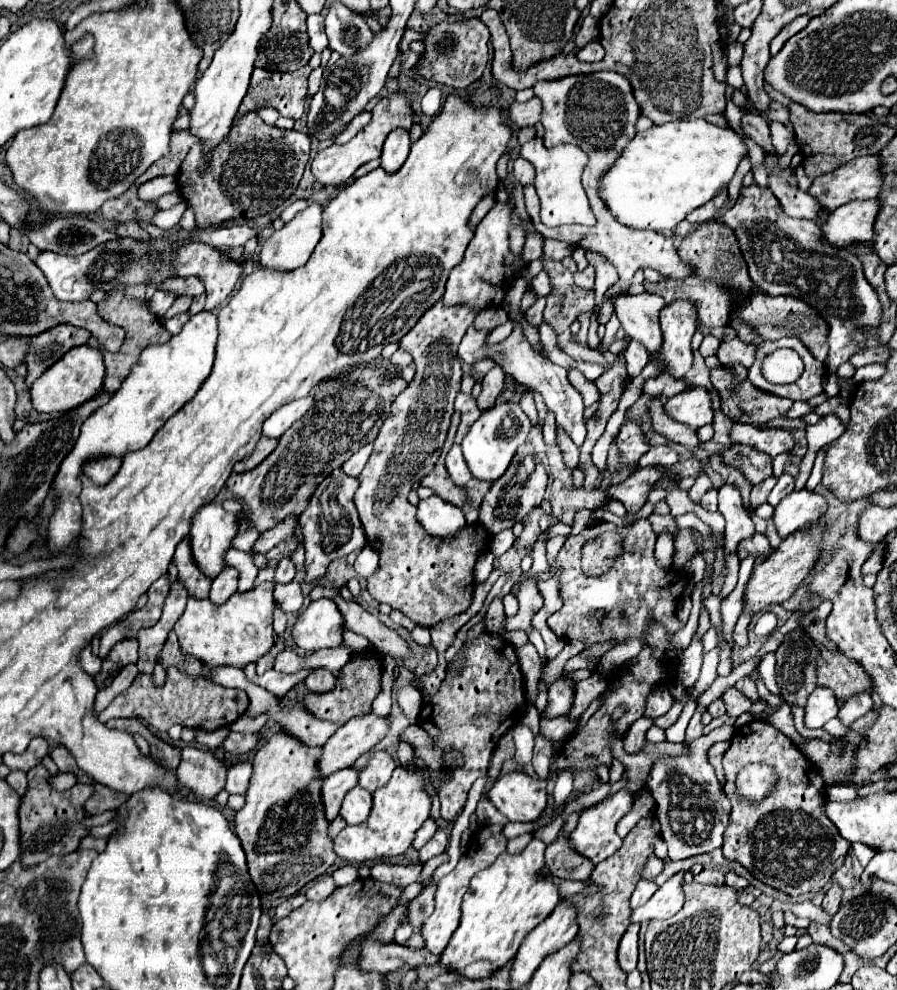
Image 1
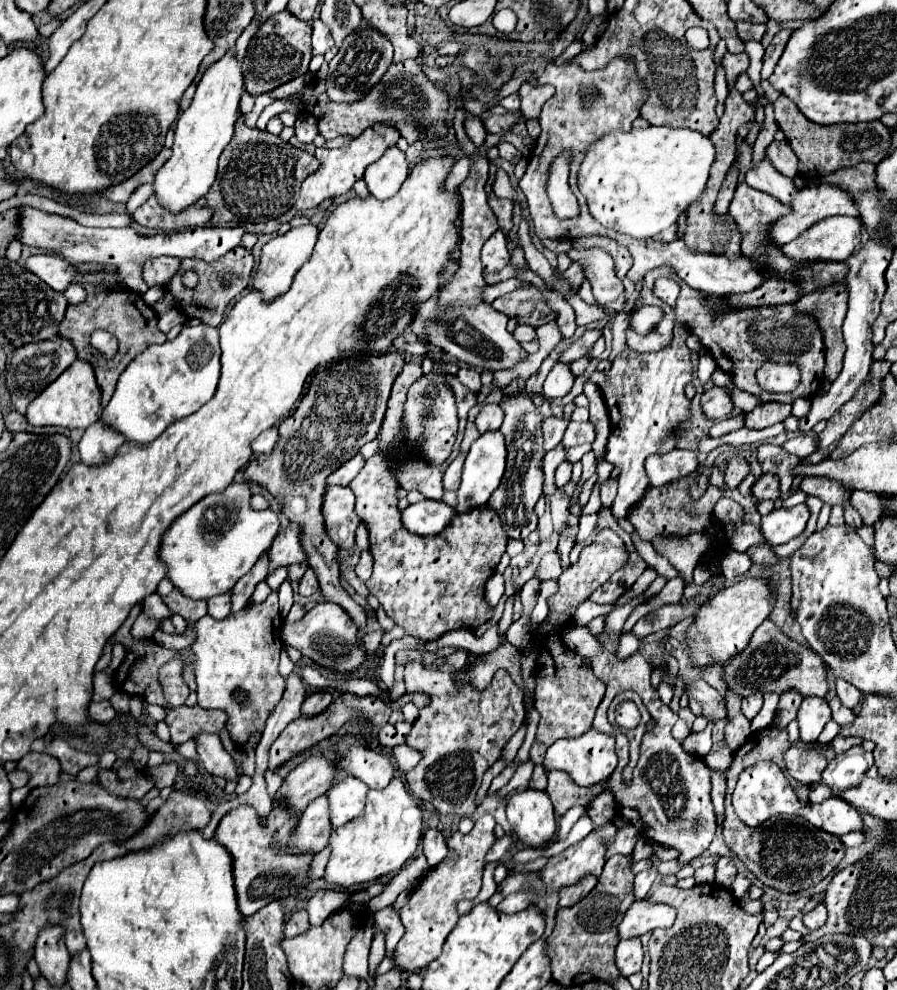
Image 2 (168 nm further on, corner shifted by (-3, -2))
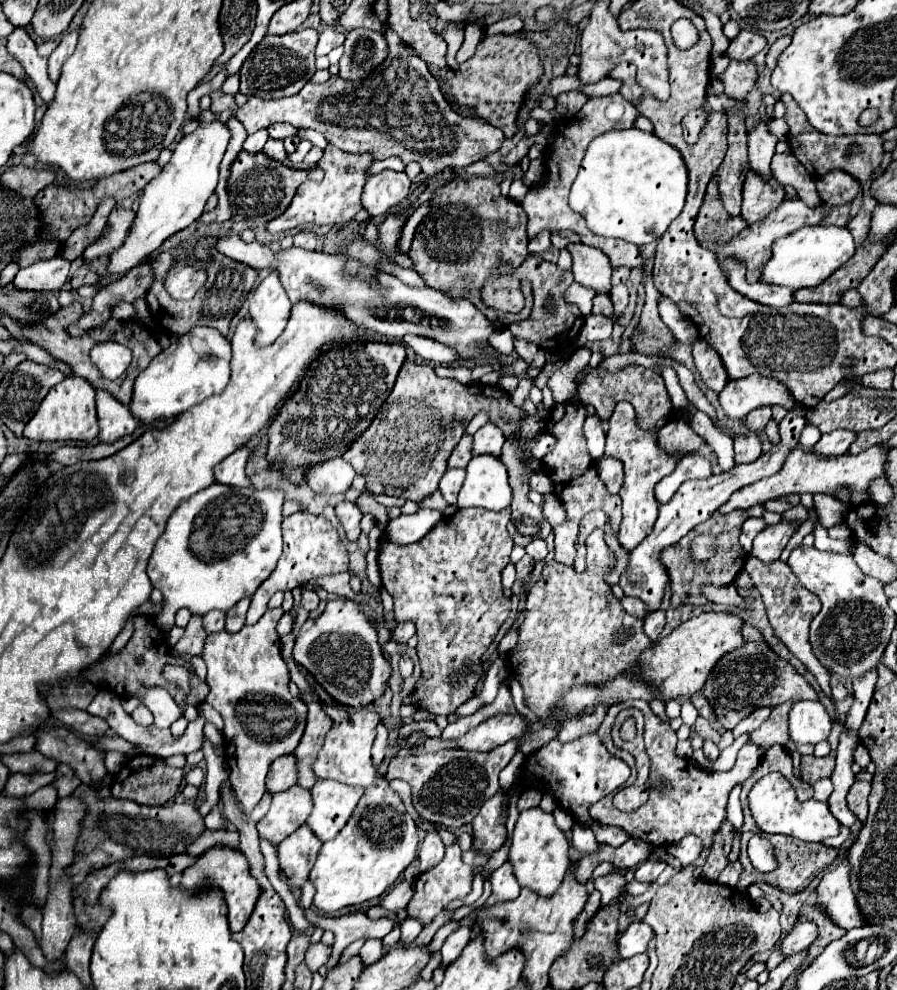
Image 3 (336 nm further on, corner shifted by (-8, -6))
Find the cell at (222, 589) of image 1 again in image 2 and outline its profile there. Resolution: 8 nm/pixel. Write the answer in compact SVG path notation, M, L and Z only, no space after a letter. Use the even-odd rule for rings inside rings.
M231 593L229 595L219 595L207 601L207 613L213 619L225 619L231 613Z

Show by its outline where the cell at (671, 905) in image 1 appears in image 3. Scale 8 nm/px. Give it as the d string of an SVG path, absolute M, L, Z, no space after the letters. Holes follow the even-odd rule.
M632 921L618 939L620 957L628 959L638 953L644 953L648 949L650 939L652 939L652 927L646 925L644 921Z

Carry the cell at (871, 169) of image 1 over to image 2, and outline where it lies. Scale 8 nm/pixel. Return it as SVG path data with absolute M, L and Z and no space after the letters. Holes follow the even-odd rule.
M811 185L801 189L793 201L791 201L791 213L779 217L777 221L773 221L773 225L769 227L769 237L773 247L781 247L785 243L789 243L791 239L795 239L797 235L801 235L801 231L805 231L805 227L811 227L813 223L831 217L831 215L857 215L857 207L851 201L851 195L847 195L847 191L829 187L829 185Z

